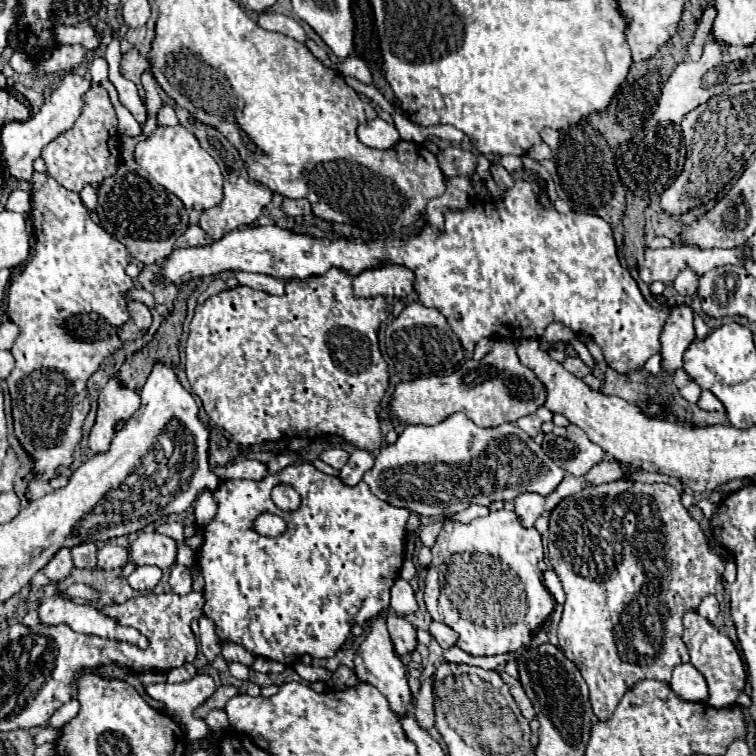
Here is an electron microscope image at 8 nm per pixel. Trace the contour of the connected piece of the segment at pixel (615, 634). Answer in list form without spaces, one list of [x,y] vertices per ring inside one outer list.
[[[618,480],[610,484],[600,484],[600,486],[586,486],[582,492],[564,498],[550,514],[550,536],[548,536],[548,556],[554,566],[554,572],[558,574],[564,592],[566,592],[566,602],[564,602],[564,614],[558,626],[558,640],[560,648],[564,650],[566,658],[576,664],[576,668],[582,672],[582,678],[586,680],[590,688],[590,704],[598,720],[608,720],[612,718],[620,698],[640,680],[660,680],[660,682],[670,682],[672,668],[688,662],[688,650],[682,642],[682,614],[688,608],[698,608],[700,600],[714,594],[714,588],[718,580],[722,578],[724,572],[724,562],[722,558],[712,552],[700,524],[690,518],[688,510],[680,502],[680,494],[674,486],[670,484],[642,484],[642,482],[630,482],[630,480]]]

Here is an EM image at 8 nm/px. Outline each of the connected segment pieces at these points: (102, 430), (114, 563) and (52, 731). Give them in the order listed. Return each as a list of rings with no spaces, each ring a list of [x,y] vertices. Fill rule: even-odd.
[[[110,378],[98,398],[98,416],[90,432],[90,450],[102,454],[112,444],[116,436],[118,422],[128,422],[140,406],[140,396],[134,390],[128,390],[118,384],[116,378]]]
[[[104,544],[96,552],[98,558],[98,568],[100,570],[112,570],[112,568],[122,568],[128,562],[128,550],[112,544]]]
[[[44,726],[40,728],[40,732],[34,736],[34,744],[36,746],[42,746],[46,742],[56,742],[60,738],[60,728],[54,728],[54,726]]]

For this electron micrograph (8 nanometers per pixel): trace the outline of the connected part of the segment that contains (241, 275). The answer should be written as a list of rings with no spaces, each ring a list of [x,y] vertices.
[[[236,272],[236,280],[238,284],[242,286],[248,286],[248,288],[254,288],[254,290],[264,290],[268,294],[284,294],[284,282],[282,280],[276,280],[272,276],[266,276],[266,274],[252,274],[252,272]]]

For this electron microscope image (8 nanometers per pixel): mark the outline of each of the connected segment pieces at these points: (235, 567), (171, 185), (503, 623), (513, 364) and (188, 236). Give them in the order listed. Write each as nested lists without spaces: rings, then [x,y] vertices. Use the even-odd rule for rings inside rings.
[[[310,462],[286,466],[282,472],[258,482],[224,480],[212,496],[218,512],[204,528],[204,544],[202,550],[198,550],[196,564],[206,582],[204,614],[216,622],[216,634],[222,640],[236,642],[256,656],[282,664],[294,664],[302,654],[310,654],[312,658],[332,658],[348,638],[352,618],[354,624],[364,624],[388,608],[390,588],[400,576],[404,558],[404,526],[410,516],[406,508],[394,508],[376,498],[364,482],[350,488],[342,484],[338,476],[326,476]],[[276,484],[290,484],[300,494],[302,506],[294,512],[276,508],[270,500],[270,492]],[[264,512],[282,516],[286,532],[276,538],[258,534],[252,528],[252,522]]]
[[[180,124],[174,128],[158,126],[158,130],[148,140],[138,142],[134,158],[144,170],[148,170],[148,174],[160,186],[176,194],[184,202],[186,208],[208,210],[212,206],[218,206],[220,198],[224,198],[222,172],[216,160],[198,144],[196,136]]]
[[[496,510],[470,524],[446,518],[432,546],[432,564],[428,566],[426,608],[436,622],[444,622],[458,632],[456,646],[470,656],[510,654],[530,644],[532,634],[552,614],[556,602],[542,582],[538,562],[544,558],[542,538],[536,528],[524,528],[514,512]]]
[[[494,340],[492,350],[480,362],[468,360],[450,376],[426,376],[412,382],[402,382],[394,390],[390,416],[404,424],[438,424],[444,418],[464,412],[476,426],[494,428],[506,422],[516,422],[522,416],[534,414],[546,398],[546,386],[532,370],[520,364],[516,346],[510,340]]]
[[[190,226],[178,240],[178,248],[190,248],[190,246],[206,246],[208,244],[208,234],[200,226]]]

